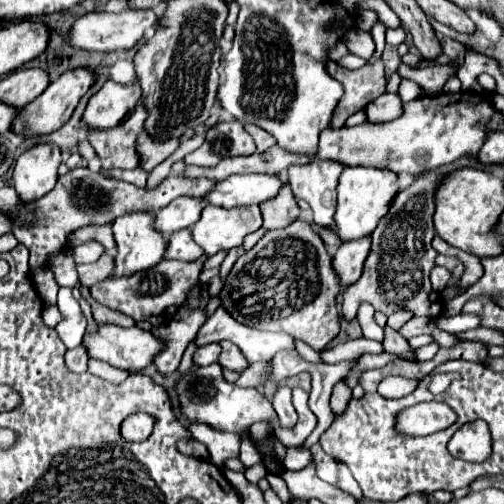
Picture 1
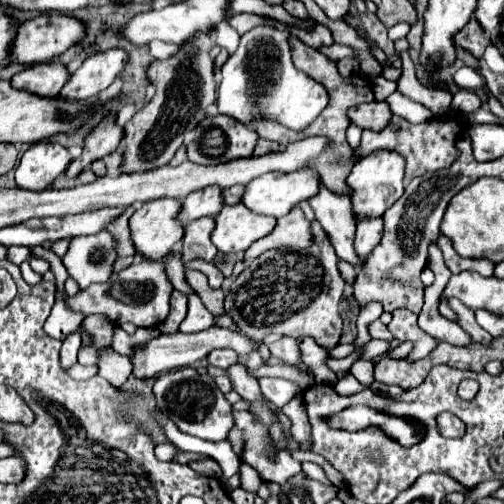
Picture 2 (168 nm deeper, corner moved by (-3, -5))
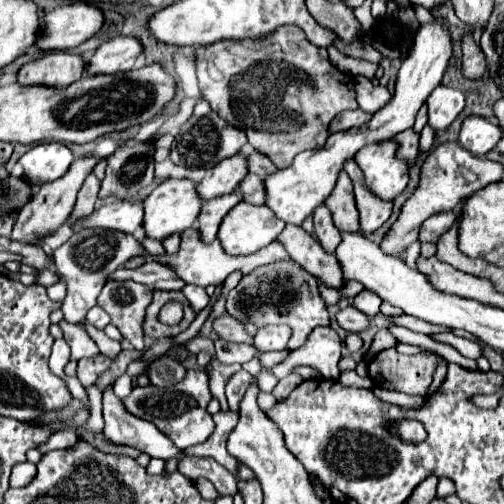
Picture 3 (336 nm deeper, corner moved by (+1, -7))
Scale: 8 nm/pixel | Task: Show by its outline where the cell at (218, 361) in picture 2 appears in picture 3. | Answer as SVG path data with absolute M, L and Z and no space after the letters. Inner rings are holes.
M217 340L215 354L219 364L245 364L257 354L257 348L249 344L231 344L225 340Z

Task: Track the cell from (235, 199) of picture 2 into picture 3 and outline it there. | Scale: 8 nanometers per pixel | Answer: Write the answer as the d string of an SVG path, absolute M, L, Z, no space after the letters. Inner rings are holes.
M247 174L239 184L239 192L243 194L243 202L249 204L263 204L263 180L257 174Z

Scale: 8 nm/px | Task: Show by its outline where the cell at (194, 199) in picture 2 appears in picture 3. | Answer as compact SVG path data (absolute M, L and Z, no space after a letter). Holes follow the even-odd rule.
M239 152L237 156L231 156L219 162L215 168L207 170L205 178L197 182L197 194L203 202L227 196L237 190L239 180L243 180L245 174L247 174L247 158Z

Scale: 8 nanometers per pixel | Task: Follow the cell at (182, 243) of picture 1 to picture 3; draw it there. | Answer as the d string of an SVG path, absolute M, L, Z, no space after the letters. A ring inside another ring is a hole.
M237 190L231 196L221 196L219 200L211 200L211 202L201 206L201 212L199 212L199 218L197 218L195 226L197 226L197 230L201 234L201 240L205 244L215 240L215 234L217 234L217 228L219 228L223 216L239 202L241 200L239 200L239 190Z

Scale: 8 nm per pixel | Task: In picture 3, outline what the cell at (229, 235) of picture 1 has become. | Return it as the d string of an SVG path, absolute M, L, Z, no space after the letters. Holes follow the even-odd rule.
M239 202L223 218L217 238L227 254L245 256L271 244L281 234L283 228L285 228L283 220L279 220L265 206Z

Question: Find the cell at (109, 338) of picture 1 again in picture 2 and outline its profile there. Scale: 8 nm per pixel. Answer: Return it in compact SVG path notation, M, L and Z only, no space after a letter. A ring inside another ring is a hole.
M211 326L209 330L203 330L203 332L197 332L197 334L183 334L183 332L161 334L159 338L153 338L151 342L145 344L145 348L141 348L141 350L137 350L133 354L133 358L131 358L131 362L133 362L133 374L137 378L153 378L157 372L167 372L171 368L191 366L197 360L207 358L207 354L211 350L215 350L215 348L231 348L241 358L247 358L247 354L251 350L255 350L255 344L253 344L253 340L249 340L249 338L245 338L241 334L225 330L225 328L219 328L219 326Z

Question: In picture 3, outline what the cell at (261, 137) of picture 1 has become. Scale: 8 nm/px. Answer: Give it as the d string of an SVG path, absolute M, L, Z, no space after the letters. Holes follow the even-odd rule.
M253 150L253 152L249 154L247 162L249 162L249 172L253 172L253 174L257 174L257 176L261 176L261 178L277 170L277 166L275 166L265 154L261 154L261 152L257 152L257 150Z

